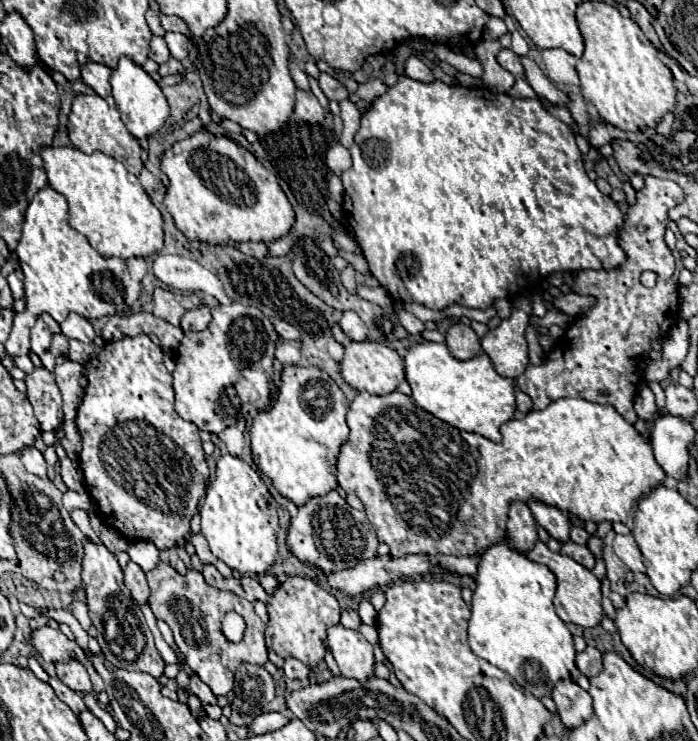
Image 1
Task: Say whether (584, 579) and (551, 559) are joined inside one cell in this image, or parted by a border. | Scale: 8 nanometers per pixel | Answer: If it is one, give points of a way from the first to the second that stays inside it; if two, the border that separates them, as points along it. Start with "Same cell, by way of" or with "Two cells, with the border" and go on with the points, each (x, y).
Same cell, by way of (575, 567)

